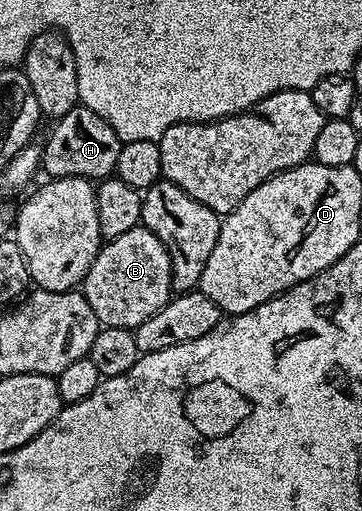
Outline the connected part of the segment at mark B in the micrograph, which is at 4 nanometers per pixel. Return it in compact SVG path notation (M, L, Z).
M142 223L125 231L125 235L110 238L84 275L81 292L89 307L93 307L100 326L135 330L149 315L157 315L173 296L171 264L165 243Z

